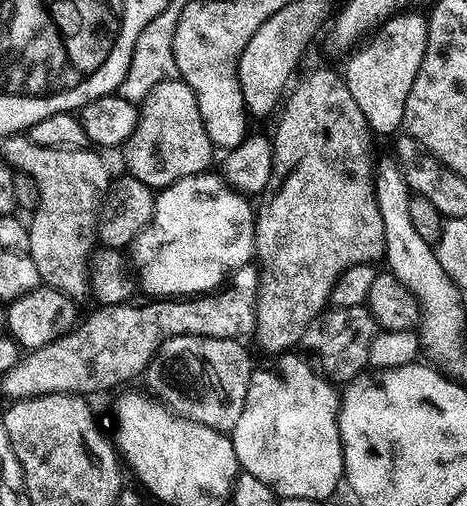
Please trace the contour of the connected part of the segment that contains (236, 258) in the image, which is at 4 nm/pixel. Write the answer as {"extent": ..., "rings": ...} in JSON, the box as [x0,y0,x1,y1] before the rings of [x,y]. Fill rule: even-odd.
{"extent":[131,171,257,298],"rings":[[[213,171],[204,173],[196,173],[190,177],[179,179],[175,183],[171,183],[165,189],[160,190],[156,194],[153,202],[153,222],[137,236],[136,241],[131,246],[131,261],[139,272],[139,285],[142,290],[146,289],[150,298],[158,297],[191,297],[198,293],[208,293],[217,288],[239,267],[250,264],[254,260],[257,248],[255,247],[255,231],[257,230],[257,218],[255,209],[249,206],[250,198],[246,194],[237,192],[224,176],[213,174]]]}

